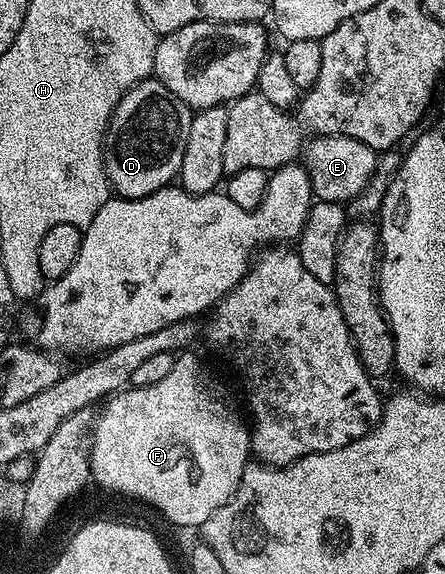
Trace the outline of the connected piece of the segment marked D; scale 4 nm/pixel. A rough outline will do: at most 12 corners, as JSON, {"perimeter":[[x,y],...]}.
{"perimeter":[[157,77],[124,92],[102,144],[115,196],[177,180],[191,108]]}

